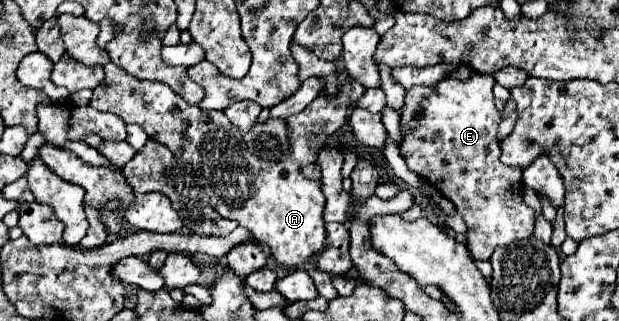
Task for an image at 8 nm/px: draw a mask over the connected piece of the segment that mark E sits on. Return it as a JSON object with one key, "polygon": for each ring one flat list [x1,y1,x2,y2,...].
{"polygon":[[472,71,468,79,460,81,448,77,432,87,414,87,406,93,402,109,402,145,400,153,408,163,408,169,434,185,444,197,448,197,456,211,462,215,468,227,468,249,474,259,490,259,498,245,510,245,512,241,526,239,534,231,534,211,522,201,522,171,510,169,500,161,500,145,496,141,498,109,494,107,492,75]]}

